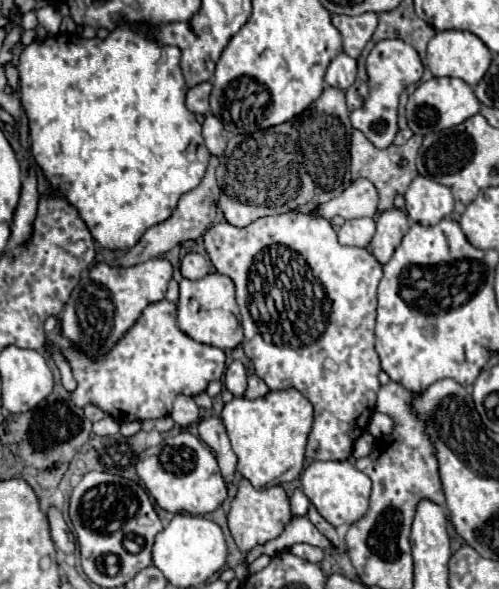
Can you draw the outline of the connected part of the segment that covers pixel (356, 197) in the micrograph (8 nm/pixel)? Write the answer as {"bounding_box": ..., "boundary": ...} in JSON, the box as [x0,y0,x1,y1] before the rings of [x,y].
{"bounding_box":[312,178,378,220],"boundary":[[[358,178],[346,188],[338,198],[332,198],[326,204],[320,204],[312,214],[322,214],[328,220],[336,214],[342,218],[360,218],[360,216],[374,216],[378,212],[378,190],[376,186],[366,180]]]}

